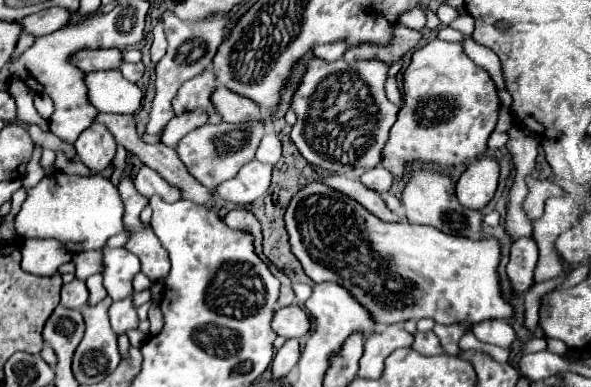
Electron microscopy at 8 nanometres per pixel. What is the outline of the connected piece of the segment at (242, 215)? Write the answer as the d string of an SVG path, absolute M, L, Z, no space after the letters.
M234 209L234 211L230 211L230 213L226 215L224 221L226 221L228 227L232 227L232 229L236 229L236 231L248 231L248 233L254 237L254 249L256 249L258 257L264 257L262 245L260 245L260 241L262 241L260 223L256 221L256 217L250 215L250 211L246 211L246 209Z

